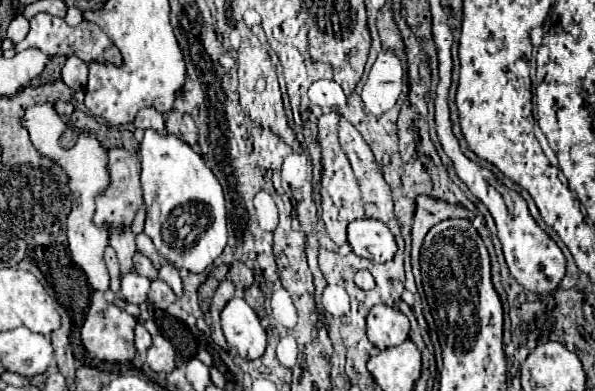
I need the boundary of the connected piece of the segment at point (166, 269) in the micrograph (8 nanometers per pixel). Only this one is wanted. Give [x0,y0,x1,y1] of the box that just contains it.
[159,260,183,296]

